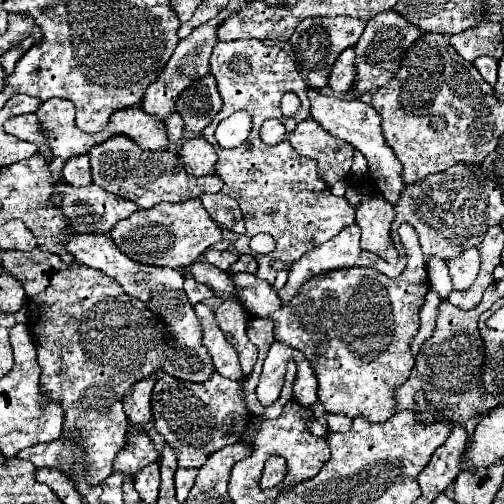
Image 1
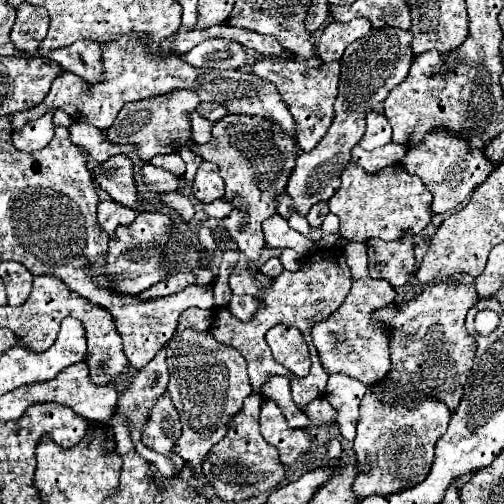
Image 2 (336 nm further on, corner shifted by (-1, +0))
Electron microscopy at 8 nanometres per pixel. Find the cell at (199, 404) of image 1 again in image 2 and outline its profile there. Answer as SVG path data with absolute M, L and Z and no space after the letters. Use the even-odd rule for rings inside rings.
M247 396L243 408L231 416L227 424L227 436L207 452L203 460L203 474L207 482L215 488L217 496L225 502L239 502L251 496L257 496L265 490L275 488L283 476L283 464L279 462L279 450L267 444L259 432L259 406L261 396Z

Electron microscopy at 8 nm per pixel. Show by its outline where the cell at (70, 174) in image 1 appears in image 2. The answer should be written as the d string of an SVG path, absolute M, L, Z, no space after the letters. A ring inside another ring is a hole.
M141 212L129 224L129 228L117 228L115 234L109 240L109 252L107 252L107 268L105 276L95 278L101 286L115 288L121 294L141 294L143 290L151 288L153 284L161 282L165 276L173 274L177 268L181 268L185 262L167 264L165 250L169 248L169 240L173 236L175 222L169 214L161 212Z

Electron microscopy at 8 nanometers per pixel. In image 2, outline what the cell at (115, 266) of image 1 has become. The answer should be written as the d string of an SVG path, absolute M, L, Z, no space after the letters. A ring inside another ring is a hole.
M185 328L179 336L173 336L165 348L169 366L169 396L179 412L183 434L175 444L175 452L185 460L185 464L205 482L201 472L201 460L213 444L217 444L227 432L227 420L239 412L243 400L251 394L251 382L247 376L247 364L239 350L227 348L211 338L211 332L195 332Z

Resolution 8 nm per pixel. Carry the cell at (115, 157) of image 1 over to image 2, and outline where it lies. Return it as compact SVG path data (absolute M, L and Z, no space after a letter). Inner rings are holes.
M111 156L105 160L99 170L95 172L95 182L119 204L129 206L133 210L155 210L155 204L143 202L137 198L137 182L135 182L135 170L133 162L123 156Z

